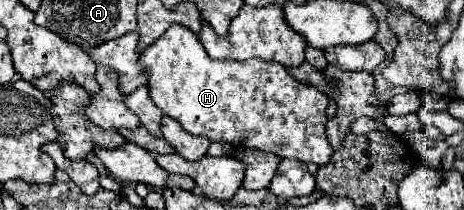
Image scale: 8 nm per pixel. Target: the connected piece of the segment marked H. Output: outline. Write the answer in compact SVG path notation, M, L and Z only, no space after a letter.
M173 23L161 39L157 39L153 45L149 45L149 49L139 55L139 63L147 73L147 89L153 103L163 111L163 115L179 121L185 131L193 135L203 135L209 141L217 143L269 151L281 159L289 157L303 163L313 161L317 165L325 165L327 161L331 161L333 147L325 135L325 109L329 103L327 95L321 93L317 87L303 85L301 81L293 79L281 63L261 59L215 61L205 53L197 35L177 23Z

